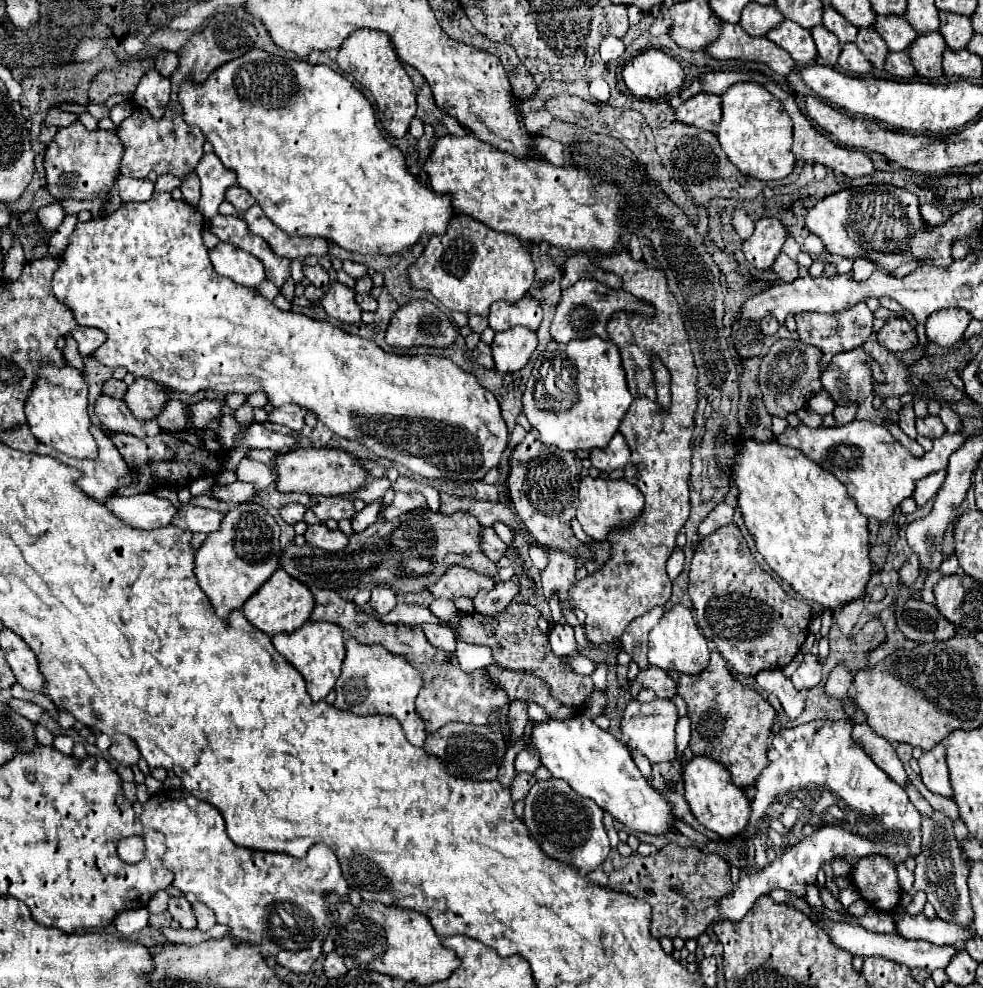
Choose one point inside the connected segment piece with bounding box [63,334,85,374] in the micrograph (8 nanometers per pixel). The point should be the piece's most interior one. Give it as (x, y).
(71, 355)

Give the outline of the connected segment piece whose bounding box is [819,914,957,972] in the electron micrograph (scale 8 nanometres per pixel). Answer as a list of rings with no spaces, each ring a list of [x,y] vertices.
[[[819,914],[819,916],[821,916],[821,922],[823,922],[821,928],[829,934],[829,938],[835,942],[835,946],[851,952],[853,956],[861,956],[861,958],[881,956],[881,958],[905,964],[909,968],[921,968],[925,972],[933,972],[937,968],[945,970],[947,964],[951,962],[951,958],[957,954],[955,946],[937,946],[937,944],[925,942],[925,940],[907,940],[907,938],[901,938],[897,934],[877,934],[877,932],[869,932],[861,926],[851,926],[851,924],[845,924],[845,922],[831,922],[823,914]]]

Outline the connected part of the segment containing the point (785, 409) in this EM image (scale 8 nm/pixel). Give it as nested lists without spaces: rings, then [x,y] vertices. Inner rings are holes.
[[[797,338],[777,340],[771,346],[771,350],[761,360],[761,370],[759,370],[759,386],[771,416],[787,418],[789,412],[797,412],[799,408],[805,408],[809,398],[821,390],[819,358],[821,358],[821,350],[817,350],[815,346],[807,346]]]

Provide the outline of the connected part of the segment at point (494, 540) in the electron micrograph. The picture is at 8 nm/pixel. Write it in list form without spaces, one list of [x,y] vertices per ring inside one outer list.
[[[483,528],[481,546],[483,546],[485,554],[487,554],[493,562],[499,562],[499,560],[501,560],[501,556],[507,552],[505,542],[495,534],[495,530],[493,530],[493,528]]]

